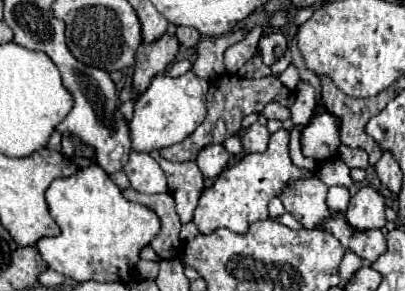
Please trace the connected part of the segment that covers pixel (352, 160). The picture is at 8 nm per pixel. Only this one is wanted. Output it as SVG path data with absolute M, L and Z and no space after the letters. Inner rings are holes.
M347 145L339 147L339 157L345 161L347 167L359 167L359 169L367 169L369 161L367 161L367 153L363 149L351 149Z

